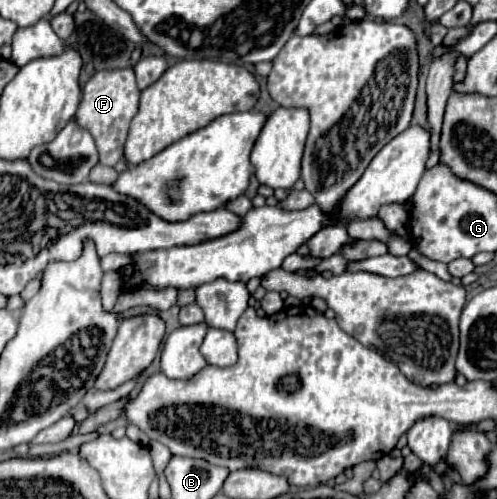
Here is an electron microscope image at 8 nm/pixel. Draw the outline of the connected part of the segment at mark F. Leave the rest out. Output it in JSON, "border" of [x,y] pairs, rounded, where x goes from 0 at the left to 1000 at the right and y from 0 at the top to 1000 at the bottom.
{"border":[[[268,136],[252,140],[203,140],[179,156],[179,164],[167,176],[163,204],[151,224],[151,244],[167,261],[183,265],[195,289],[199,305],[199,329],[207,333],[231,333],[247,317],[247,289],[256,281],[260,248],[268,232],[276,228],[280,212],[280,176],[272,164]]]}

